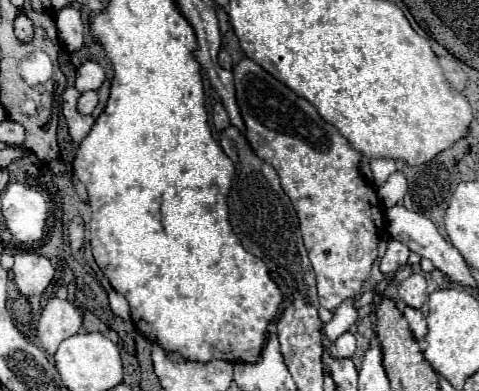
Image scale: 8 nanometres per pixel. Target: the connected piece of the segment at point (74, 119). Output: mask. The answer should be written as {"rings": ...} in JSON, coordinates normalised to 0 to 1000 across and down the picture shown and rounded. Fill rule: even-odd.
{"rings":[[[142,223],[134,233],[134,263],[129,263],[129,284],[134,284],[134,299],[142,309],[142,335],[146,335],[146,350],[150,361],[167,366],[184,335],[192,330],[196,320],[196,299],[171,299],[163,284],[159,284],[159,258],[163,258],[167,238],[159,233],[159,223]]]}

